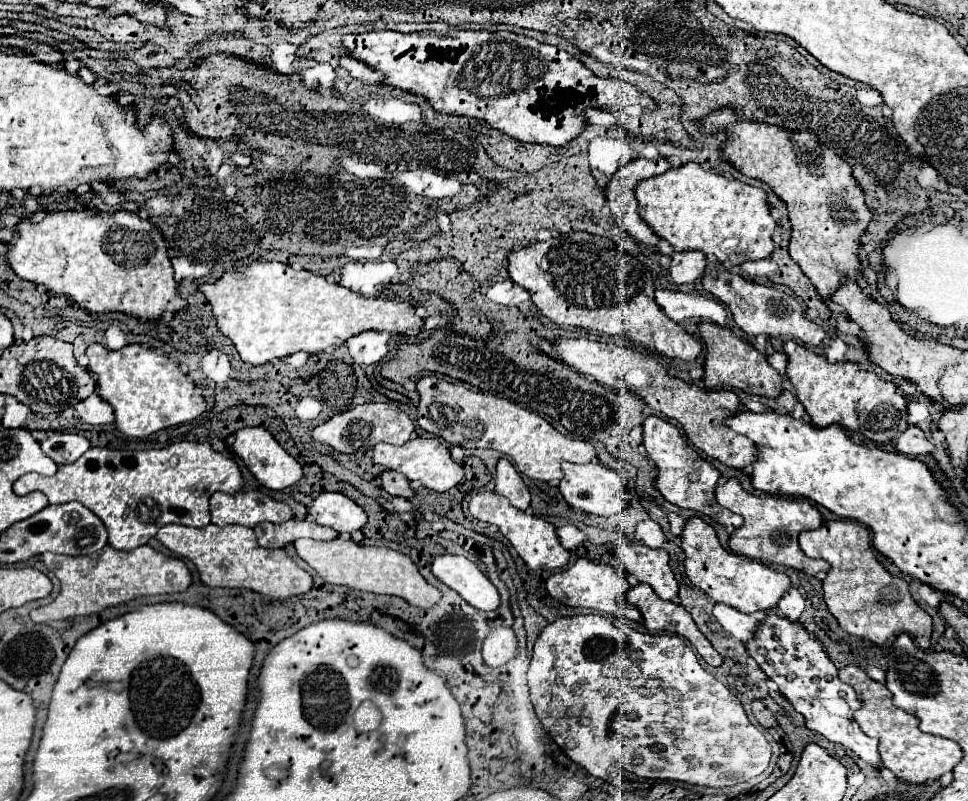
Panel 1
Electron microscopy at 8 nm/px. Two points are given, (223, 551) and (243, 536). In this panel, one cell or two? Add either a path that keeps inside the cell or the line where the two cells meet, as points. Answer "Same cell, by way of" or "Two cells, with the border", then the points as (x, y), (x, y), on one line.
Same cell, by way of (224, 545), (230, 545)

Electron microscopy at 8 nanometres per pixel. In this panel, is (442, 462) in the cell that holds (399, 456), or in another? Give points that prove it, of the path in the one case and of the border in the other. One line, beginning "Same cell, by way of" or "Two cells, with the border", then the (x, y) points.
Same cell, by way of (428, 457)

